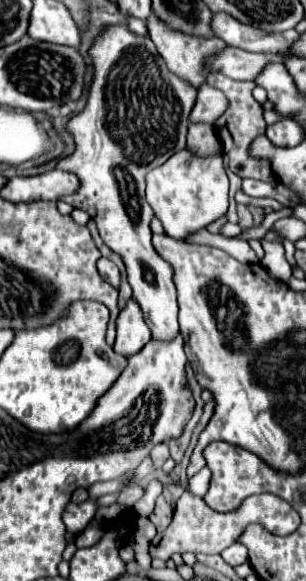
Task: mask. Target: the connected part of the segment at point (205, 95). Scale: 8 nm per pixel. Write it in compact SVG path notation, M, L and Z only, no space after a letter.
M204 84L198 90L198 98L196 98L196 106L190 114L190 122L206 122L206 124L214 126L214 122L226 112L226 106L228 106L226 96L218 88Z

